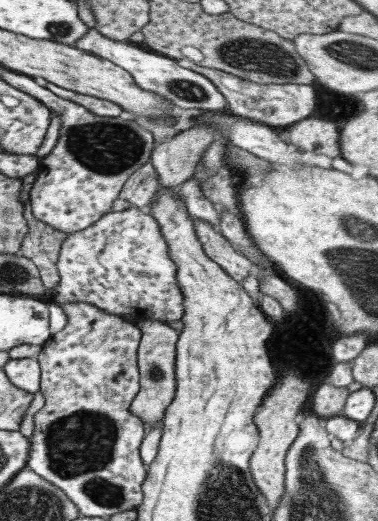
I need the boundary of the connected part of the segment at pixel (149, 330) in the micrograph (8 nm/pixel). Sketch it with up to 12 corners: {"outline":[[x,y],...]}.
{"outline":[[136,317],[139,390],[129,412],[161,421],[175,392],[175,343],[168,324]]}

